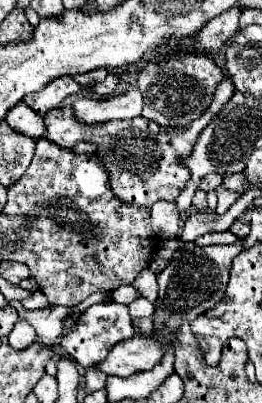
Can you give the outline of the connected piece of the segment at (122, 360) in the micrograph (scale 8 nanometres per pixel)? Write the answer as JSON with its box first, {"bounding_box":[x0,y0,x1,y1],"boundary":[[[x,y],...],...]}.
{"bounding_box":[99,334,165,376],"boundary":[[[135,334],[129,340],[119,342],[115,350],[105,358],[105,362],[99,362],[99,370],[103,370],[107,376],[131,376],[133,372],[151,370],[157,362],[161,362],[165,356],[165,344],[153,336]]]}

